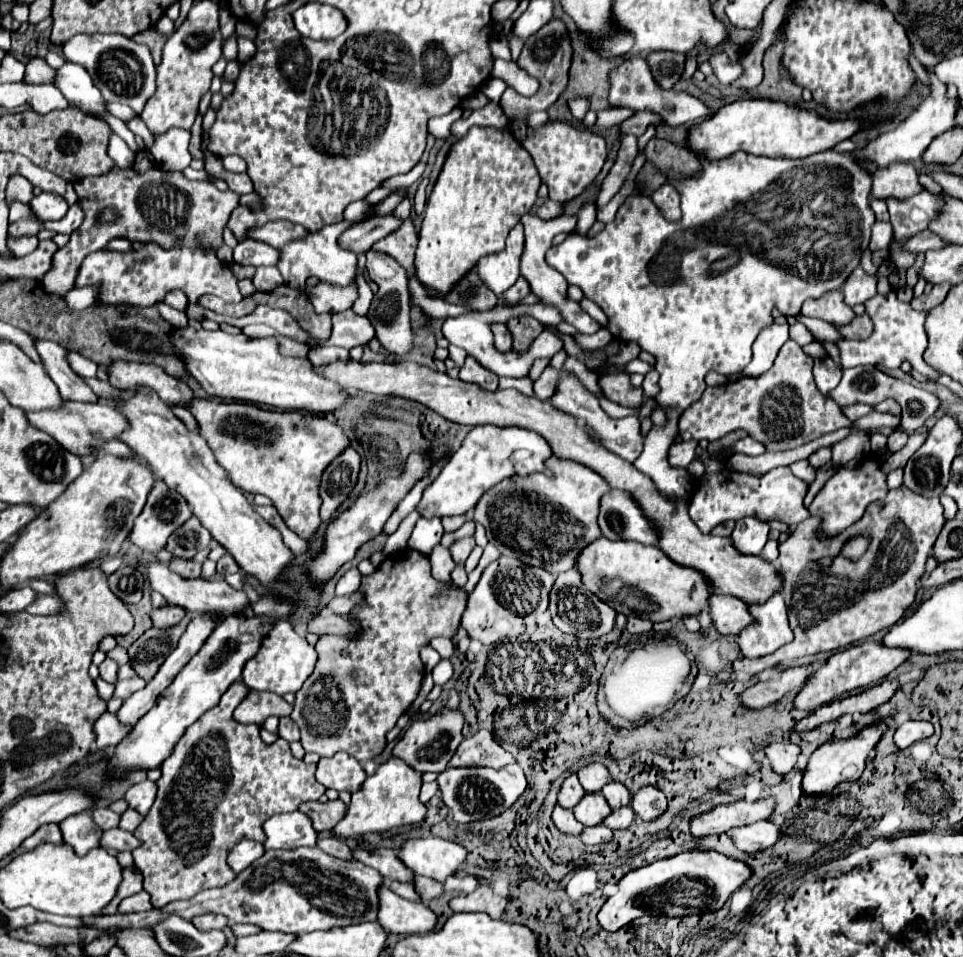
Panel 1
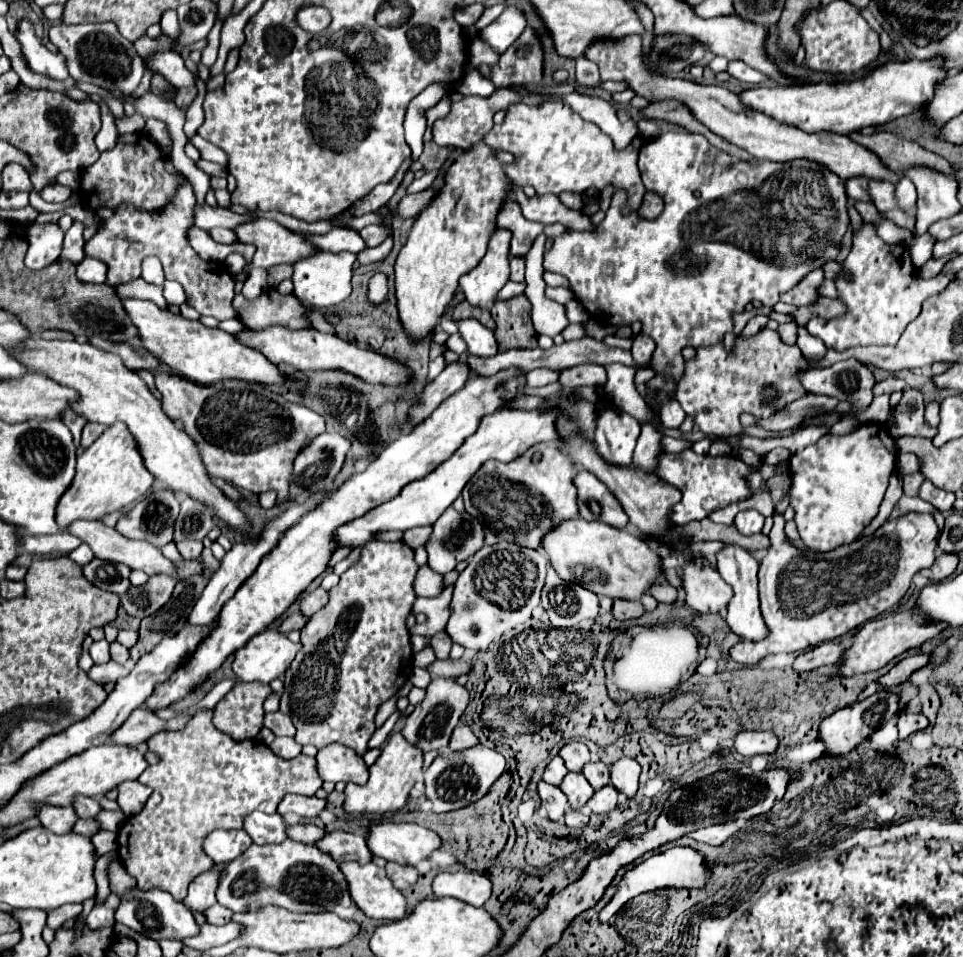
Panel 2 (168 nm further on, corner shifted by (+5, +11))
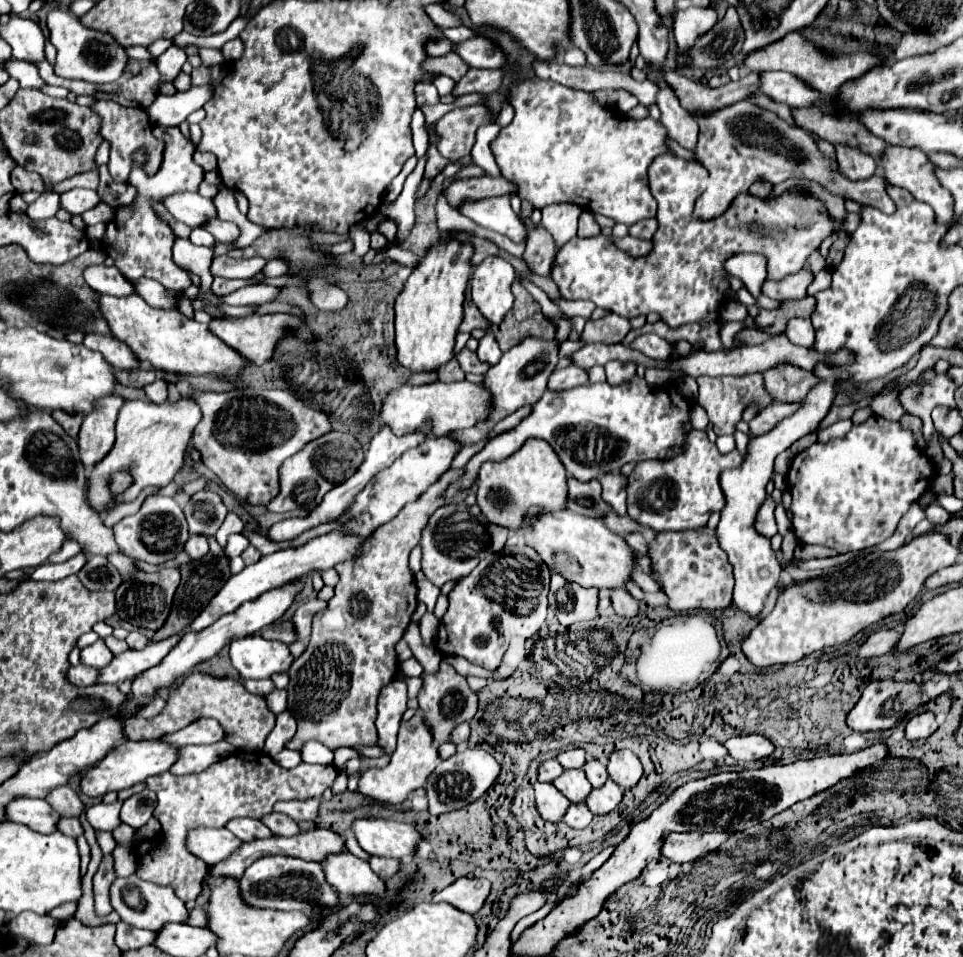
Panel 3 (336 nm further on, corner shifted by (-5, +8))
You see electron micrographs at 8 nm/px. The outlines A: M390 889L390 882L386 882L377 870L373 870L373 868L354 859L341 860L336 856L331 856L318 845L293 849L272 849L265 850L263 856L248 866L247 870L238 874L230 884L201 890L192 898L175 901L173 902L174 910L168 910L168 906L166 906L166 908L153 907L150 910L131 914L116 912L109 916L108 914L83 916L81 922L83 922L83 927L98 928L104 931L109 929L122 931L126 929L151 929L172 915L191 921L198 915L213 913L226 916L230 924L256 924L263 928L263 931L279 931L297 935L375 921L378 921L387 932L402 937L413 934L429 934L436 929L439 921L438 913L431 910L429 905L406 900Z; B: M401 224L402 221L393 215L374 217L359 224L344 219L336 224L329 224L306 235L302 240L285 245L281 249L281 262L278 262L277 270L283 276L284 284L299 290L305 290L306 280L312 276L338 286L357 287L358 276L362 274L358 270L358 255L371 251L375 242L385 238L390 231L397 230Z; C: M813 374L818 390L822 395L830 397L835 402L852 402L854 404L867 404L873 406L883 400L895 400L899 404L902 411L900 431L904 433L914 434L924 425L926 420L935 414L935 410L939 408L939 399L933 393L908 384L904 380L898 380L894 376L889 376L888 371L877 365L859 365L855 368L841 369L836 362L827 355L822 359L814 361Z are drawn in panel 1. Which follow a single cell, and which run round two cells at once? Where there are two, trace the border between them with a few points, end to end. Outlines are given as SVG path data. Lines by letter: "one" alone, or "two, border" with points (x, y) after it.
A: two, border (386, 882), (378, 890), (377, 920)
B: two, border (355, 225), (349, 227), (336, 242), (344, 249), (353, 251), (357, 255)
C: two, border (843, 369), (840, 380), (829, 393), (829, 396)

